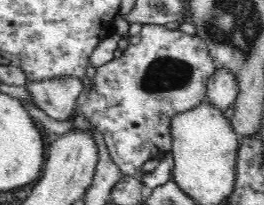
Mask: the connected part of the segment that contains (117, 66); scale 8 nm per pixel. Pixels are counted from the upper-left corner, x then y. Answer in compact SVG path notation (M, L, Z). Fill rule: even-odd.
M142 25L142 33L120 59L114 58L98 67L92 79L96 89L92 93L79 93L74 111L83 113L96 131L102 133L120 172L140 180L145 174L142 166L147 161L160 160L171 150L170 117L203 103L206 81L217 69L202 39L162 25Z

